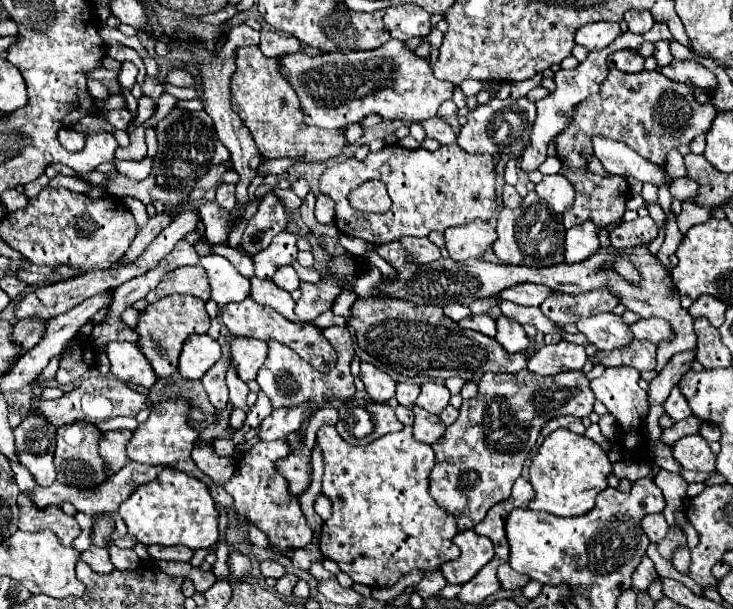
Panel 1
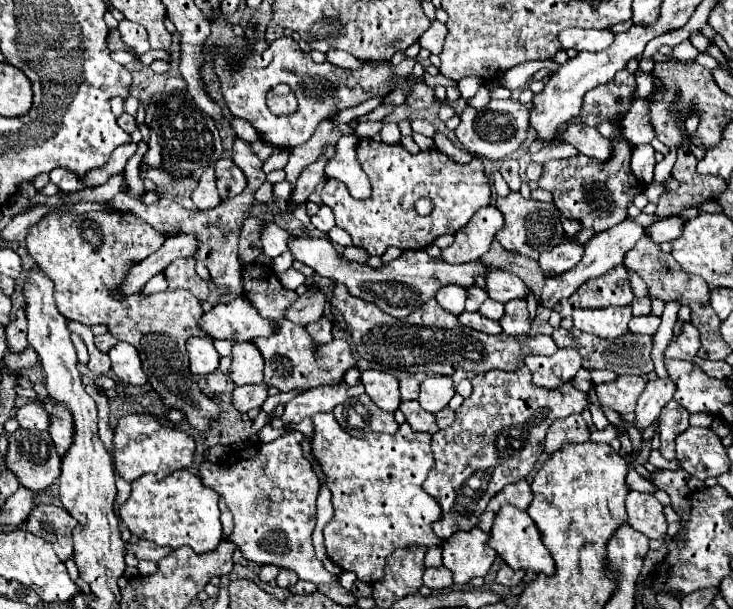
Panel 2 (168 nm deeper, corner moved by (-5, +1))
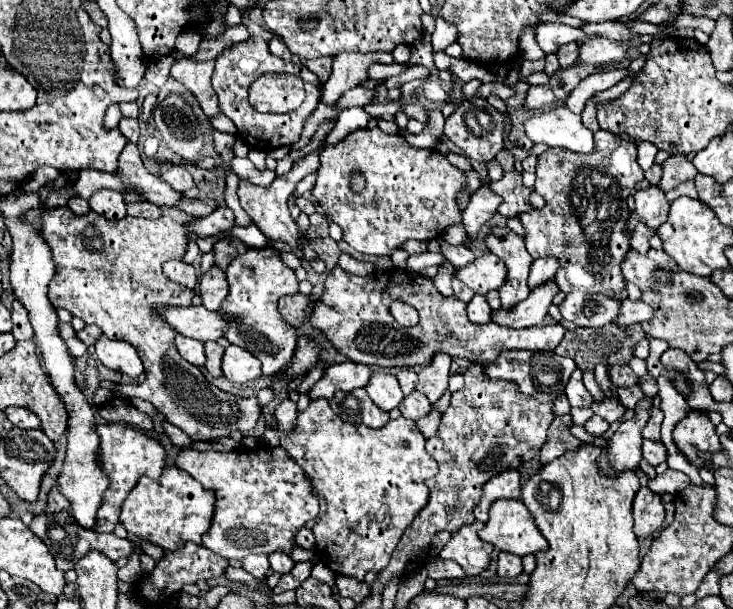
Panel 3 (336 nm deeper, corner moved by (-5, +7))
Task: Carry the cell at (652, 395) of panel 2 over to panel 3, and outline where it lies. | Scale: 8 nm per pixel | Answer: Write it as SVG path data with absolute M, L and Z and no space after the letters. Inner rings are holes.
M644 396L636 408L634 416L628 422L622 422L618 432L608 440L610 444L606 446L606 454L598 460L600 468L604 474L612 476L614 470L634 470L642 458L642 430L646 428L650 420L650 410L652 410L652 400Z

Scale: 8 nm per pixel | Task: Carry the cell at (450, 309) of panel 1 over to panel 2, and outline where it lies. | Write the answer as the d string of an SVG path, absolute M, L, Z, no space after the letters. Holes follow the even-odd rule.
M444 286L442 290L438 290L436 302L452 312L452 314L462 314L464 312L464 302L466 302L466 290L462 286Z

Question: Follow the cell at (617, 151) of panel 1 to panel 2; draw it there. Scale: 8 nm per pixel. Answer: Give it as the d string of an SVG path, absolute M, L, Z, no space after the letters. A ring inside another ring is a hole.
M574 122L568 124L562 132L560 138L552 138L550 142L542 142L542 140L534 140L530 144L530 154L536 154L538 150L546 148L546 146L558 146L558 144L570 144L574 146L580 154L600 160L604 162L610 154L612 154L612 144L610 140L606 140L596 128L586 126L582 122Z

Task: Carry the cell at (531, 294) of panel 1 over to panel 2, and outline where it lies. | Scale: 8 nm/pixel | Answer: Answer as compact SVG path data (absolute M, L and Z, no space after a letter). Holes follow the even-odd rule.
M494 268L490 270L490 274L486 274L486 294L496 300L506 304L508 300L516 300L516 298L526 298L528 294L528 286L512 272L508 270L500 270Z

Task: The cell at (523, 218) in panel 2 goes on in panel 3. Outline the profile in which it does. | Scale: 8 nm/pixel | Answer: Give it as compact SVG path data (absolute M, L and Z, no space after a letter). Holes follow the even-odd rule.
M516 170L506 172L504 178L498 182L490 182L490 188L504 200L498 208L502 216L512 218L512 216L520 216L524 212L534 210L530 204L530 188L522 184L522 176Z

